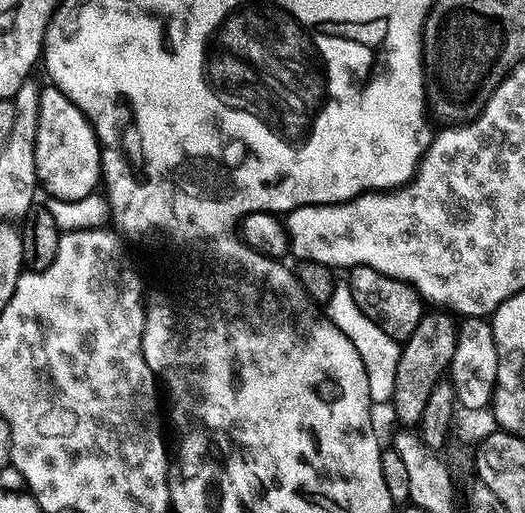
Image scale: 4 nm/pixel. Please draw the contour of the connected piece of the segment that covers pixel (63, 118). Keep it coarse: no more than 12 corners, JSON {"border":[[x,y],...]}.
{"border":[[62,90],[39,93],[35,169],[51,199],[96,191],[102,149]]}

